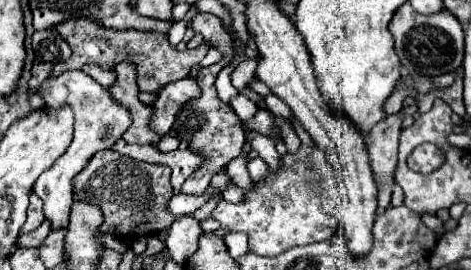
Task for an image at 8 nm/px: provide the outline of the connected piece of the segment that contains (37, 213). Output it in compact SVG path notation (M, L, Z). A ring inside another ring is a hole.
M32 192L30 194L30 206L28 206L28 218L26 218L26 224L22 226L22 230L20 232L32 232L32 230L36 230L45 219L43 210L42 210L42 202L36 198L36 194Z

